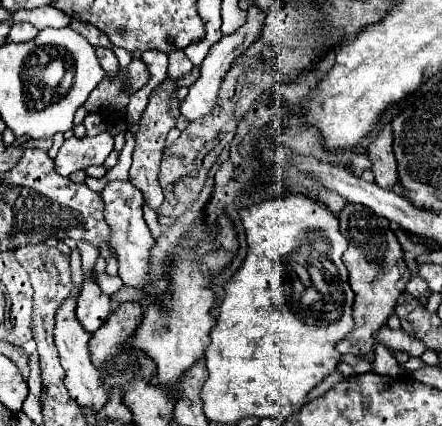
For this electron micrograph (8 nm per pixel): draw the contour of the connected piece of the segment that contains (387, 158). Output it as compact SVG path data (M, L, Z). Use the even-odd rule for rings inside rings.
M385 125L383 131L377 135L377 139L369 145L369 159L373 163L373 173L375 173L375 179L377 179L377 185L387 189L387 191L393 191L393 185L399 183L399 173L397 173L397 161L395 161L395 155L393 155L393 149L391 149L391 127Z

